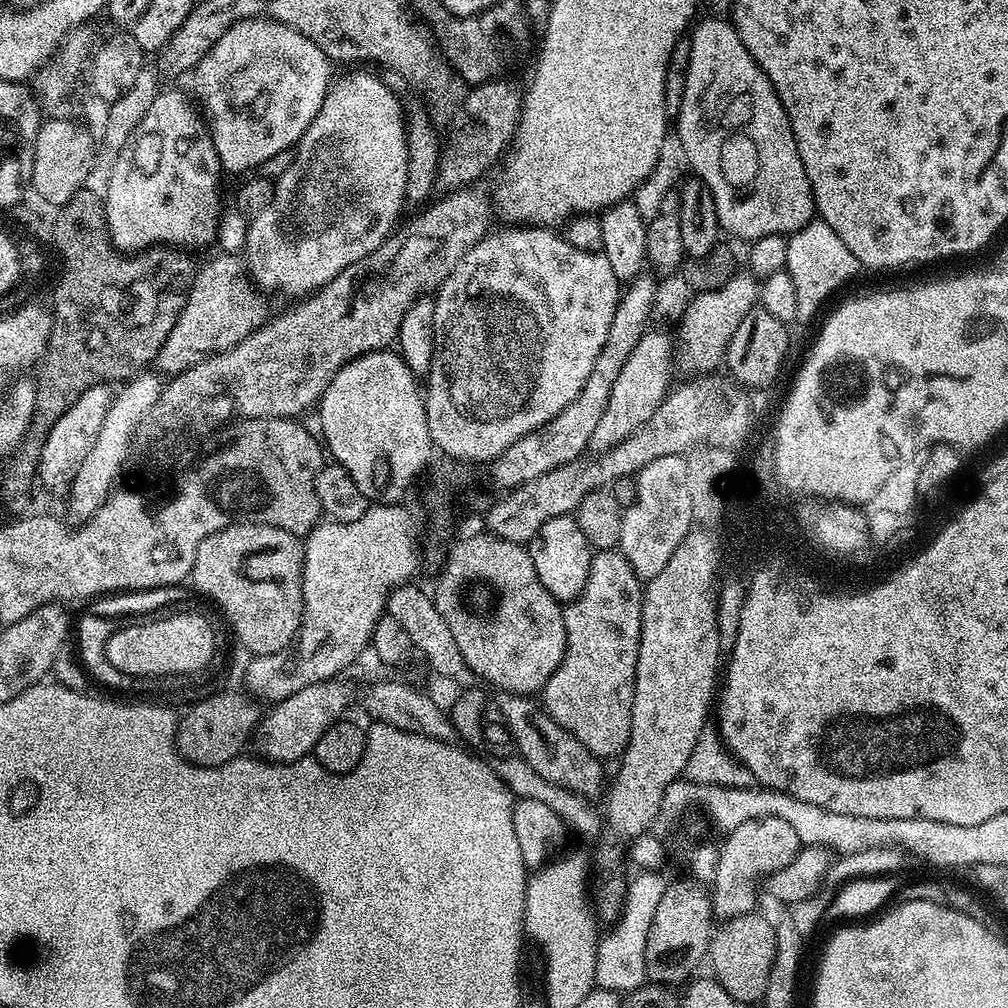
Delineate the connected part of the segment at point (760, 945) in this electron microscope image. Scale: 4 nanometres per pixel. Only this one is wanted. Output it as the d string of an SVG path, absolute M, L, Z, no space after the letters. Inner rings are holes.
M756 912L732 916L715 929L710 949L711 971L715 979L741 1005L760 1002L766 994L771 966L775 956L775 927L773 921ZM716 971L716 972L715 972ZM744 1003L744 1004L743 1004Z

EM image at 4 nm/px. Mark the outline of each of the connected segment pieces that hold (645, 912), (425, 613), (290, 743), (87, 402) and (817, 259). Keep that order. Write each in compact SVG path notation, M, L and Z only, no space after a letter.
M641 871L633 881L629 881L625 889L621 914L614 927L606 937L597 943L595 958L595 980L599 988L617 994L627 994L647 983L648 967L646 966L646 939L650 934L651 923L654 922L655 911L662 900L662 894L668 885L659 871Z
M416 582L403 584L401 588L395 588L388 596L387 615L394 618L394 622L398 622L398 626L402 626L402 630L406 630L406 634L412 639L412 647L417 653L422 652L428 664L441 676L444 680L453 680L454 683L460 684L461 689L471 688L477 683L478 677L470 670L470 666L466 666L466 662L462 658L462 650L458 650L458 642L454 642L454 634L450 634L450 626L446 626L446 618L442 618L442 614L438 610L435 599L431 595L428 596L422 589L416 585Z
M333 678L314 682L314 686L306 686L306 690L298 690L298 694L290 694L290 698L279 701L267 709L266 715L258 725L258 735L254 740L261 757L278 764L289 764L301 760L304 756L315 753L318 738L330 730L337 720L345 715L348 708L348 688L343 679Z
M102 384L86 390L50 430L40 455L38 480L54 495L63 497L75 482L78 468L82 466L82 458L86 458L98 430L102 430L102 422L106 418L106 410L110 410L113 395L113 389Z
M813 218L806 226L802 226L797 232L787 237L788 249L786 250L786 262L784 267L794 278L794 291L798 294L798 314L796 320L812 320L816 311L824 304L824 299L831 292L836 292L856 271L861 271L862 266L850 250L846 250L846 242L830 230L825 220Z

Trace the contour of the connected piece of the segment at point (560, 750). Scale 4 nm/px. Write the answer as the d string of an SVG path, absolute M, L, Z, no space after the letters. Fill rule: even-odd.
M500 692L498 698L500 698L498 716L508 729L514 744L516 740L515 751L526 762L530 762L530 766L534 766L534 770L538 770L538 774L542 774L546 782L566 786L566 790L574 790L589 798L596 798L600 787L602 792L606 784L604 768L600 765L603 763L593 756L590 750L586 750L582 742L574 738L574 734L558 726L558 722L554 722L554 718L550 718L537 701L536 704L532 701L535 699L531 695L517 696L514 692Z

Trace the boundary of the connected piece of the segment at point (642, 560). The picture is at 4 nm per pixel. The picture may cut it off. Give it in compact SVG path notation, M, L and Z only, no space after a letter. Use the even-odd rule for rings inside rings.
M684 456L654 458L635 479L636 503L623 509L618 550L630 562L633 574L641 582L647 582L662 574L662 566L670 562L670 554L678 550L682 538L694 527L692 482Z

